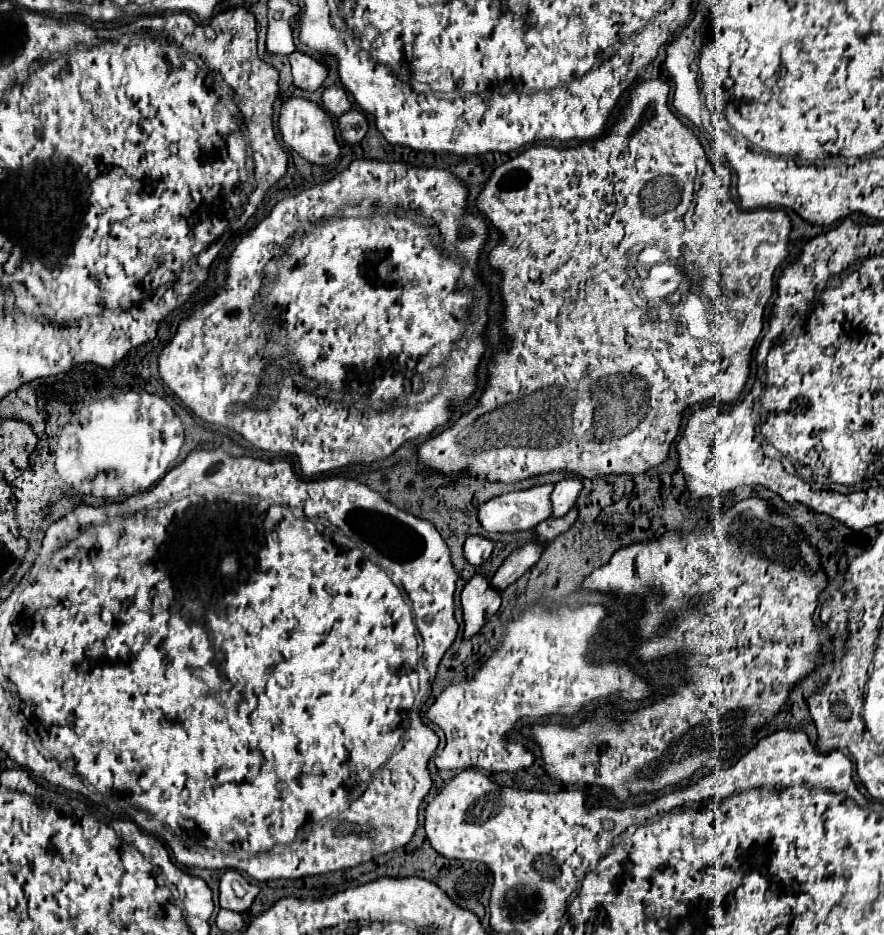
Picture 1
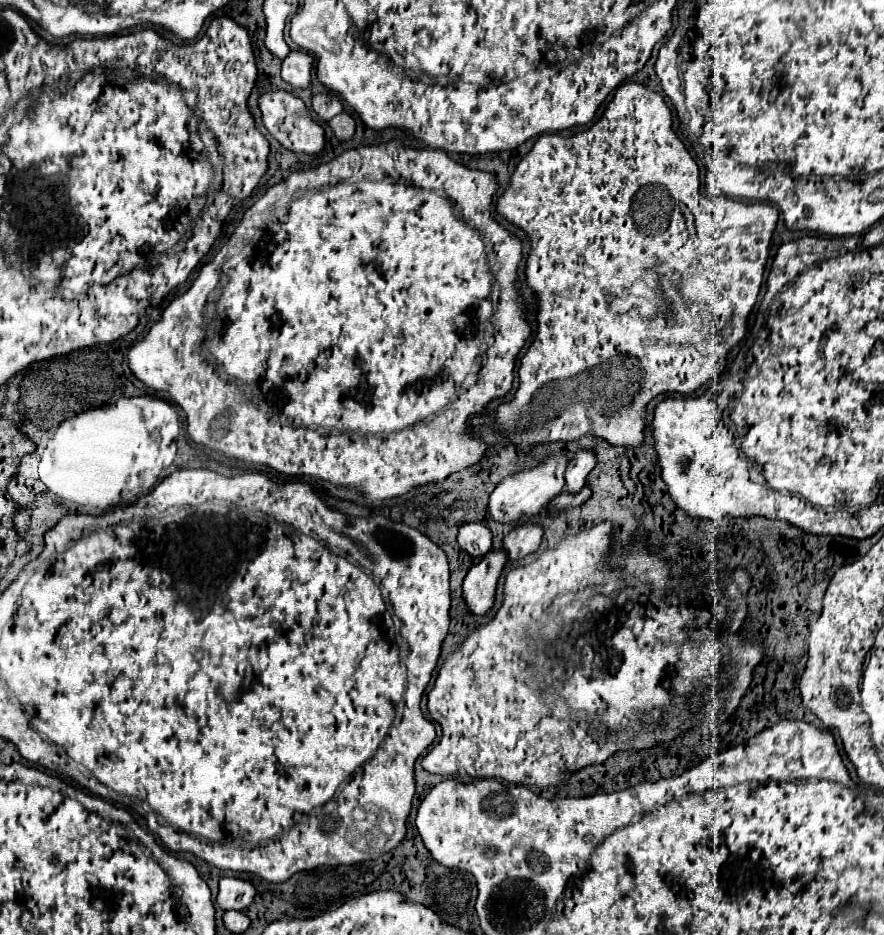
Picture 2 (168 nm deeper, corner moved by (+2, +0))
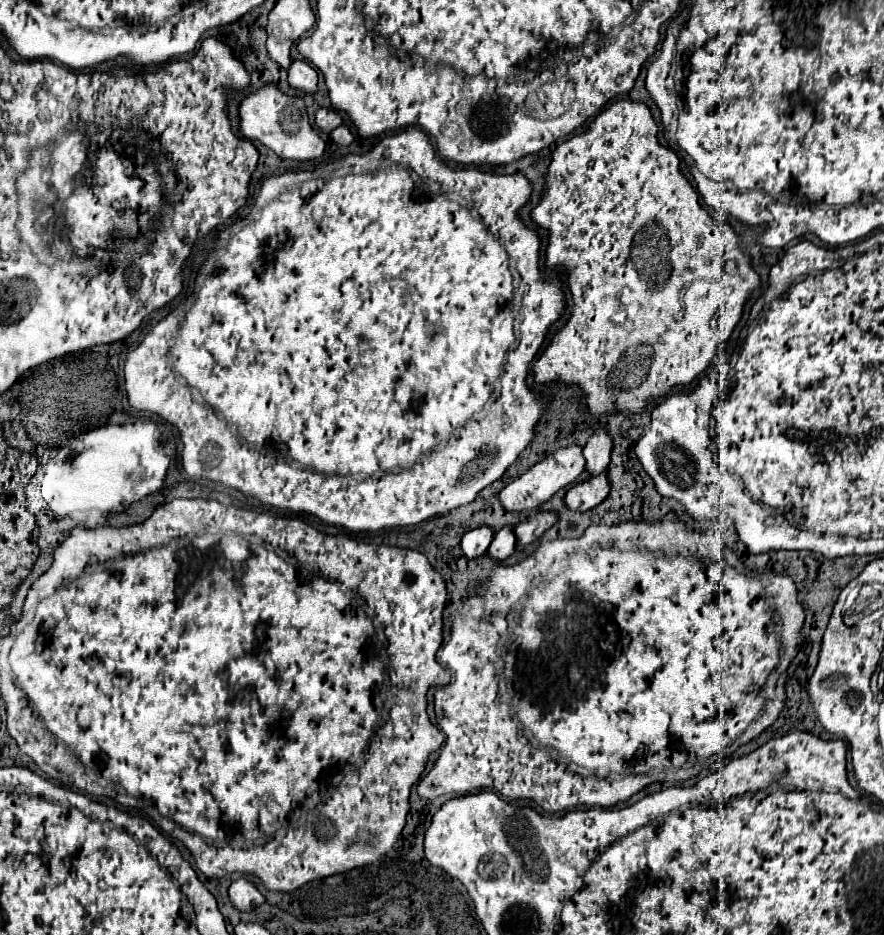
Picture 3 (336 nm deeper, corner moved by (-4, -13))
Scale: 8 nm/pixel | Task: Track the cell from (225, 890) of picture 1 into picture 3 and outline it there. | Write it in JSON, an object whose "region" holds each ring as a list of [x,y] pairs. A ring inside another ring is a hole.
{"region":[[[238,878],[236,882],[230,884],[230,900],[238,910],[252,910],[254,906],[264,904],[264,896],[258,892],[258,888],[246,880],[246,878]]]}

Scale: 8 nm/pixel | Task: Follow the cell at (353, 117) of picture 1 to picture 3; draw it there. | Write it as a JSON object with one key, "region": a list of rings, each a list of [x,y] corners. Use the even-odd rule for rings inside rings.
{"region":[[[344,124],[338,126],[336,130],[332,130],[332,132],[330,132],[330,138],[332,138],[338,146],[350,146],[352,140],[354,140],[354,138],[352,138],[352,132],[350,132],[348,126],[344,126]]]}

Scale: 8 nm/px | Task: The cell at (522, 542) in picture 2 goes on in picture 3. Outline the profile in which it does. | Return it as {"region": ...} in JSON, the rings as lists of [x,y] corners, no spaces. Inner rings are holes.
{"region":[[[536,512],[532,514],[530,518],[522,520],[514,532],[516,532],[516,538],[518,538],[518,548],[524,548],[528,546],[532,540],[536,540],[542,532],[546,532],[554,522],[558,520],[558,514],[556,512]]]}

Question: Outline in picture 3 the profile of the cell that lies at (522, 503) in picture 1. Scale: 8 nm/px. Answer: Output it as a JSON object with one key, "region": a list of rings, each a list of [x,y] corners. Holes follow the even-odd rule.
{"region":[[[566,446],[566,448],[558,448],[556,452],[552,452],[550,456],[546,456],[542,462],[534,464],[528,472],[524,472],[520,478],[516,478],[514,482],[510,482],[502,492],[500,492],[500,502],[506,510],[534,510],[538,508],[542,502],[546,502],[552,494],[556,494],[560,488],[572,484],[584,470],[586,462],[582,456],[582,446]]]}

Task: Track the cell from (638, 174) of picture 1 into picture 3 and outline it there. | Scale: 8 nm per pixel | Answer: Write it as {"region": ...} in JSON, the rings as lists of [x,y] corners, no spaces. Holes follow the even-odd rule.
{"region":[[[620,100],[608,106],[602,114],[598,114],[588,128],[582,134],[576,134],[562,142],[552,156],[552,164],[548,166],[548,176],[546,176],[546,192],[542,202],[532,210],[532,220],[546,228],[550,232],[550,244],[548,244],[548,258],[546,264],[550,268],[554,266],[564,266],[568,270],[568,286],[572,292],[572,314],[566,326],[554,336],[552,344],[544,350],[544,354],[536,360],[534,364],[534,380],[538,384],[546,384],[552,380],[562,380],[566,384],[578,384],[584,390],[584,406],[594,414],[602,416],[614,410],[628,410],[628,412],[640,412],[644,410],[644,404],[650,398],[664,396],[666,392],[672,390],[672,386],[680,384],[690,384],[698,374],[702,374],[712,358],[716,356],[716,348],[720,342],[728,340],[734,326],[740,322],[744,302],[750,296],[750,292],[756,292],[760,288],[760,276],[752,270],[748,256],[736,246],[738,236],[726,222],[716,222],[710,218],[710,214],[698,206],[698,194],[690,186],[690,182],[684,178],[680,172],[680,160],[678,156],[660,146],[656,140],[658,134],[658,124],[654,122],[650,110],[642,102],[630,102],[630,100]]]}

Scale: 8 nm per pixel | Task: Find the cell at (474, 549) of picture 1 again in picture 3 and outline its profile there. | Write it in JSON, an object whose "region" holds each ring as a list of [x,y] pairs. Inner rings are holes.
{"region":[[[480,526],[480,528],[468,530],[462,536],[462,550],[468,558],[482,556],[482,554],[486,554],[492,538],[494,538],[494,530],[490,526]]]}

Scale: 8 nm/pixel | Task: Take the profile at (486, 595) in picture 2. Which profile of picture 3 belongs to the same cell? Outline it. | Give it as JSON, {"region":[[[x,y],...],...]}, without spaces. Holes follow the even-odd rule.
{"region":[[[504,526],[496,532],[490,548],[488,548],[488,554],[496,560],[506,560],[512,552],[514,552],[514,546],[516,546],[516,536],[514,536],[514,528],[512,526]]]}

